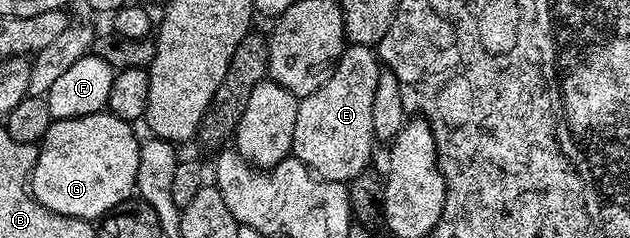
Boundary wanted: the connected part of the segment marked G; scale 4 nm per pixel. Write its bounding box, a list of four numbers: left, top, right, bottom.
[28,110,142,222]

